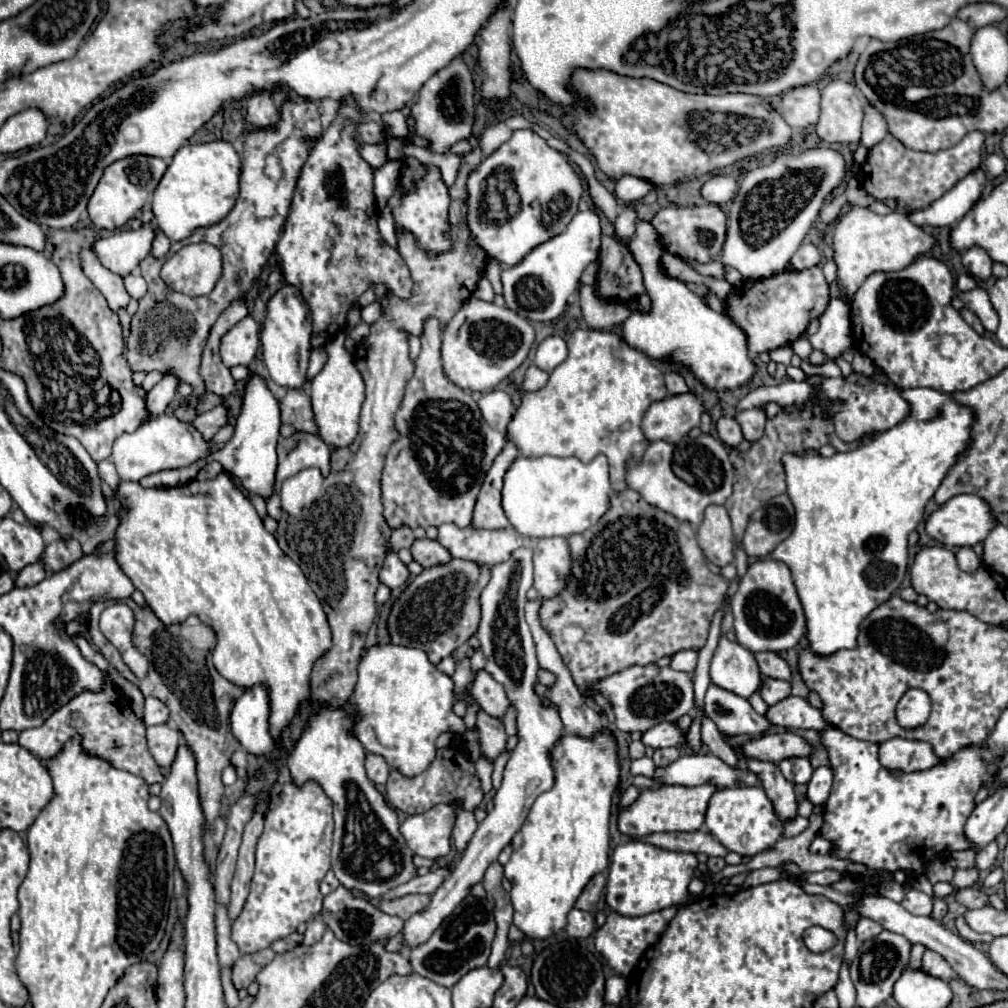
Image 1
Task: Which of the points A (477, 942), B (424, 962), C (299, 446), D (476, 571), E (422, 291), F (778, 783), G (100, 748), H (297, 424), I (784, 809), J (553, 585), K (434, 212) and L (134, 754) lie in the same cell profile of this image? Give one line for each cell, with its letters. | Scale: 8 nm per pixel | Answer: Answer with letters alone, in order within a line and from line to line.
A B
C
D
E
F I
G L
H
J
K

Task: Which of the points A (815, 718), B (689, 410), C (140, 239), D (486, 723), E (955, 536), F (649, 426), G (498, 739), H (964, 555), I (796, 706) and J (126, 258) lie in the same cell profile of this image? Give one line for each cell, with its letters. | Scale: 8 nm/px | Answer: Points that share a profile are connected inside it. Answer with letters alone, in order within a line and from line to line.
A I
B F
C J
D G
E
H

